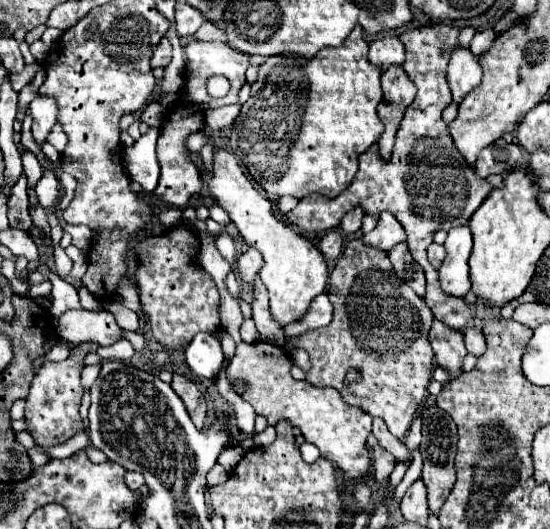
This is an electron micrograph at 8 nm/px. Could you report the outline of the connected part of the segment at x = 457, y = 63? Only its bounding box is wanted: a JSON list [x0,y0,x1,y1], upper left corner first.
[447,46,481,104]

